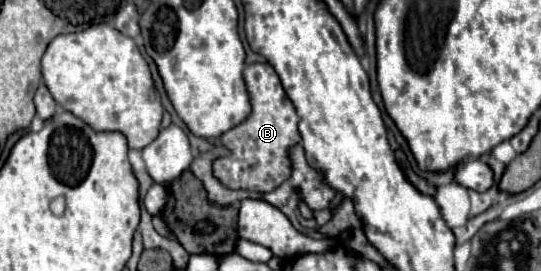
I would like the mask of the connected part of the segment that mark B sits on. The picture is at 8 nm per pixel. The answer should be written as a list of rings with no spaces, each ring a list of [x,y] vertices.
[[[252,63],[244,69],[244,81],[250,95],[252,113],[246,121],[226,131],[220,139],[230,151],[226,157],[218,157],[212,163],[214,177],[228,189],[246,189],[256,193],[268,193],[280,187],[292,175],[290,147],[300,141],[298,115],[288,99],[280,77],[268,63]]]

